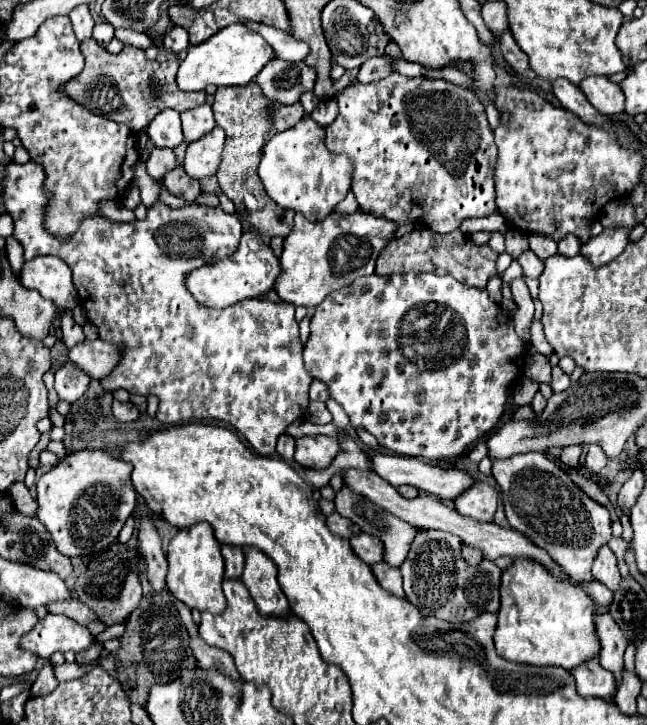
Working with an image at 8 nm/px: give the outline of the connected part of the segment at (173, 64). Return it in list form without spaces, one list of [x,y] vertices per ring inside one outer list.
[[[94,37],[82,41],[82,51],[86,57],[86,67],[72,83],[68,83],[68,95],[78,99],[78,103],[84,103],[84,107],[88,107],[92,113],[104,115],[116,123],[124,123],[136,133],[146,129],[154,115],[164,109],[176,109],[182,113],[202,105],[206,99],[204,91],[184,93],[176,87],[178,59],[150,61],[142,49],[132,45],[124,45],[120,53],[112,55],[98,45]]]

